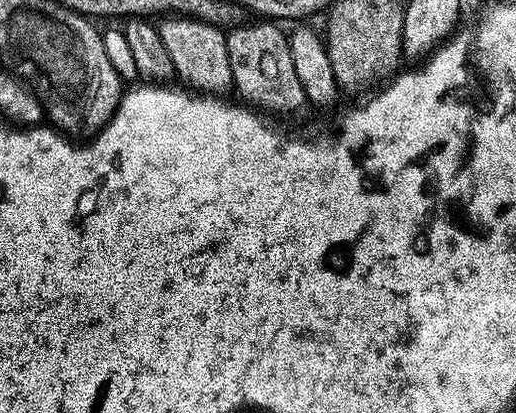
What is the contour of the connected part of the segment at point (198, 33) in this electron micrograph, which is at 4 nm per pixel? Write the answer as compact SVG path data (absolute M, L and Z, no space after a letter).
M168 16L159 23L162 42L173 60L173 68L185 87L204 96L224 96L233 89L234 72L230 68L228 34L221 27L202 20Z

